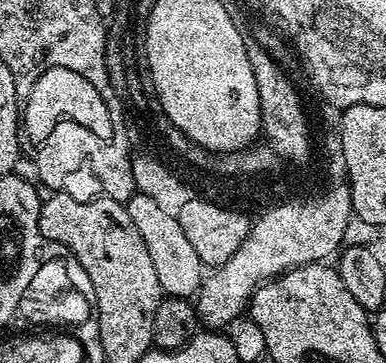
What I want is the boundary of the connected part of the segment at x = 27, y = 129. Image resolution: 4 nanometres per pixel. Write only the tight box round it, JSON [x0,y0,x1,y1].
[21,67,114,143]

